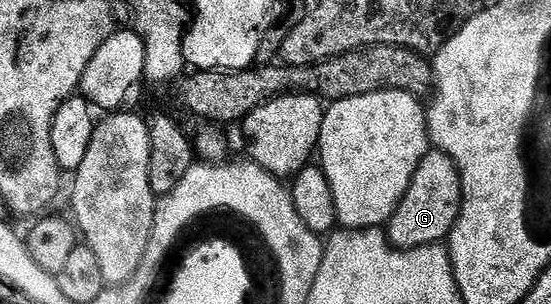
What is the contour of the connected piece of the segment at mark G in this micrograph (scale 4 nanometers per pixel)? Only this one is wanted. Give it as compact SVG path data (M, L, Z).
M437 149L427 150L420 161L408 193L395 209L388 224L388 239L399 249L412 247L432 247L449 240L450 230L456 225L462 208L462 173L452 157Z

